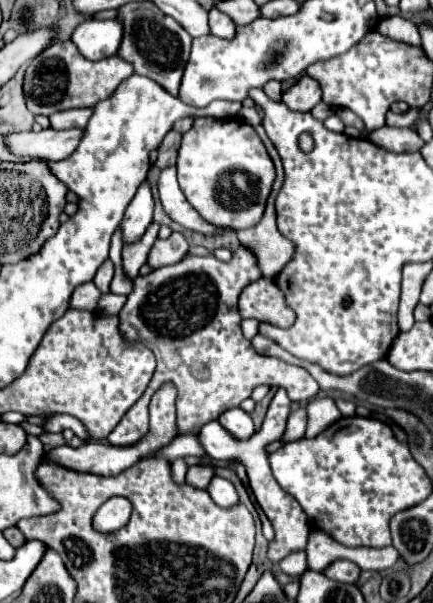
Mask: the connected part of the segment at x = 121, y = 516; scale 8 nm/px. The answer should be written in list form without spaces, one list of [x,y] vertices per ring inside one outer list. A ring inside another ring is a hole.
[[[113,497],[97,509],[93,517],[93,529],[99,533],[115,533],[123,525],[127,525],[129,515],[131,515],[131,503],[125,497]]]

